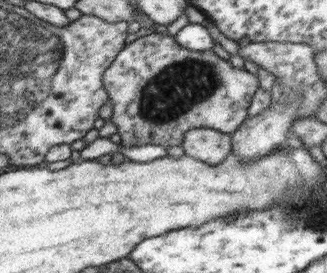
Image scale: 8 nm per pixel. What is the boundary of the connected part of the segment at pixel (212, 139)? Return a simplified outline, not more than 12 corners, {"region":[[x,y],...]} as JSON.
{"region":[[194,128],[181,146],[206,164],[222,164],[231,152],[231,135]]}

